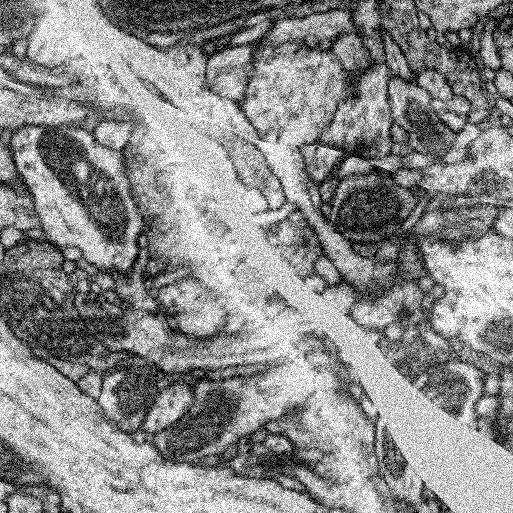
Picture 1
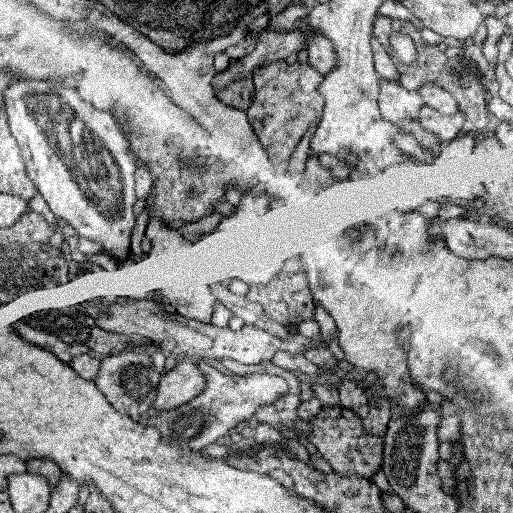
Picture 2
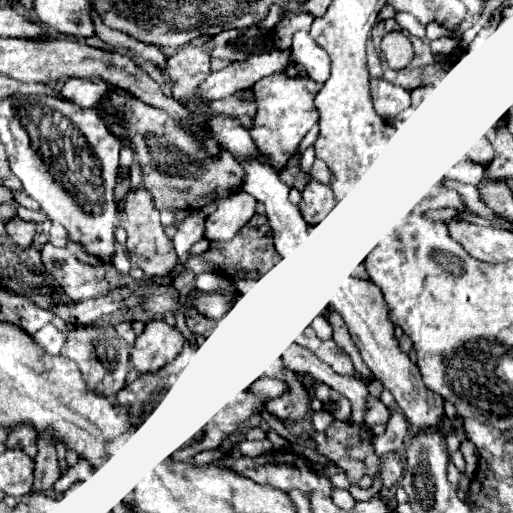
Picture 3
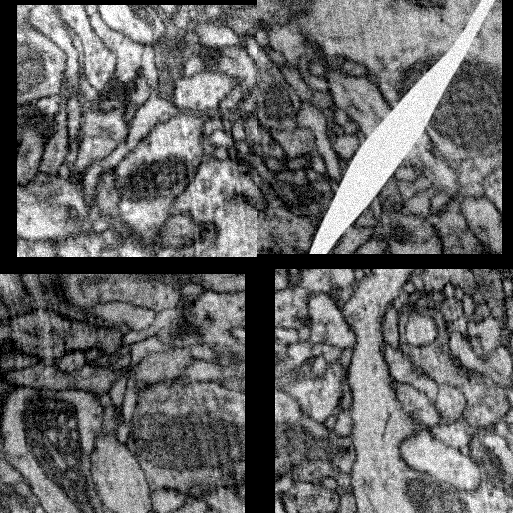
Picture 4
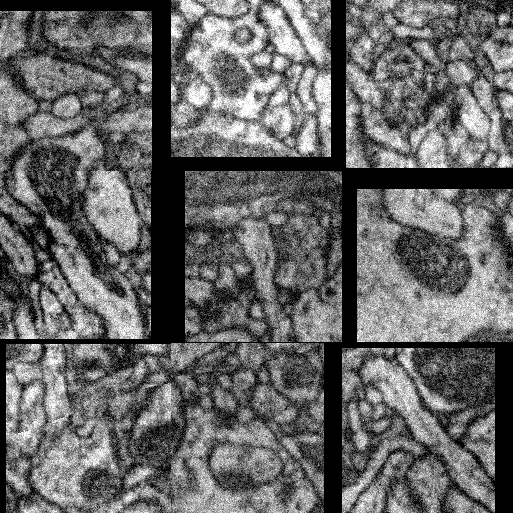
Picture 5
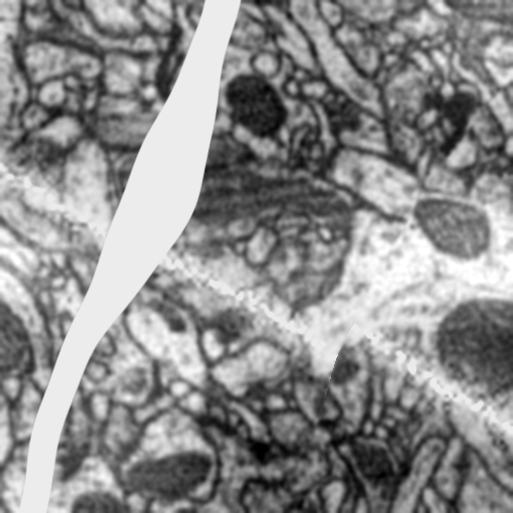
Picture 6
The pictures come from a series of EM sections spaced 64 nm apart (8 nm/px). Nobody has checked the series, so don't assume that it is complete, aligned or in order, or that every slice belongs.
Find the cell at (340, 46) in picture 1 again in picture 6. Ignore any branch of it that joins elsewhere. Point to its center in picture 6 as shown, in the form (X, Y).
(290, 39)

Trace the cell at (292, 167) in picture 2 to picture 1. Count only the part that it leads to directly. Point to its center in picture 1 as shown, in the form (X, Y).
(328, 188)

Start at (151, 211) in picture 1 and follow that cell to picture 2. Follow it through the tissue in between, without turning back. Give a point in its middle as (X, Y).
(184, 189)

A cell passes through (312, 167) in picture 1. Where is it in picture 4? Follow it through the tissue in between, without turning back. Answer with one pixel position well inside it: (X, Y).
(317, 396)

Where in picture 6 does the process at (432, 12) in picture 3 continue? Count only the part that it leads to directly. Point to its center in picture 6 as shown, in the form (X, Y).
(421, 25)

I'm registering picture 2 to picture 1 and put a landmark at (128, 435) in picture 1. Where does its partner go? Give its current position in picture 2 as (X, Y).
(133, 415)

